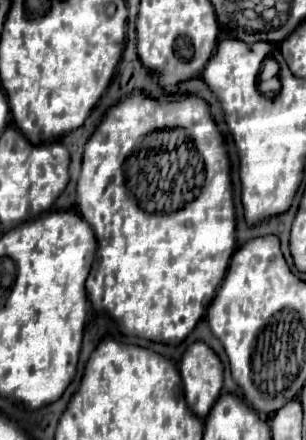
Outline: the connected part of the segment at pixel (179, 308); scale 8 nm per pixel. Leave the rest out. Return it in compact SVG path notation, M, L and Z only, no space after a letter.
M133 92L119 100L115 106L111 106L105 112L103 122L97 126L97 130L91 134L91 138L85 144L83 152L83 170L77 182L77 206L95 232L97 238L97 258L87 278L87 296L97 310L105 310L117 324L121 326L121 332L127 336L139 336L153 342L165 342L165 344L179 344L185 340L185 336L195 328L195 324L205 316L205 310L209 308L211 300L215 298L215 292L219 284L223 282L223 276L227 272L229 260L235 252L235 206L233 206L233 188L231 188L231 176L229 176L229 154L225 148L225 138L221 136L211 112L209 104L195 96L195 94L183 94L181 100L169 100L161 102L157 98L147 96L145 92Z

